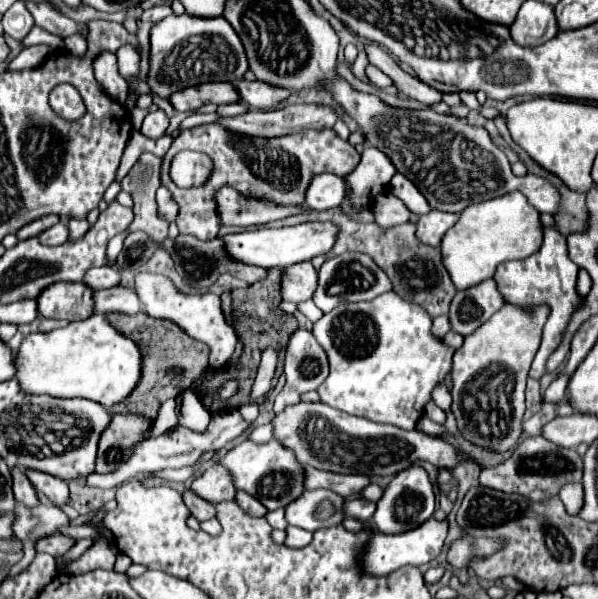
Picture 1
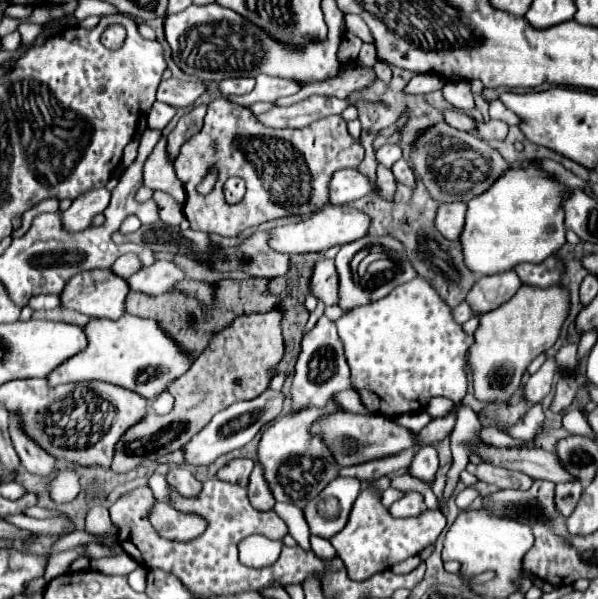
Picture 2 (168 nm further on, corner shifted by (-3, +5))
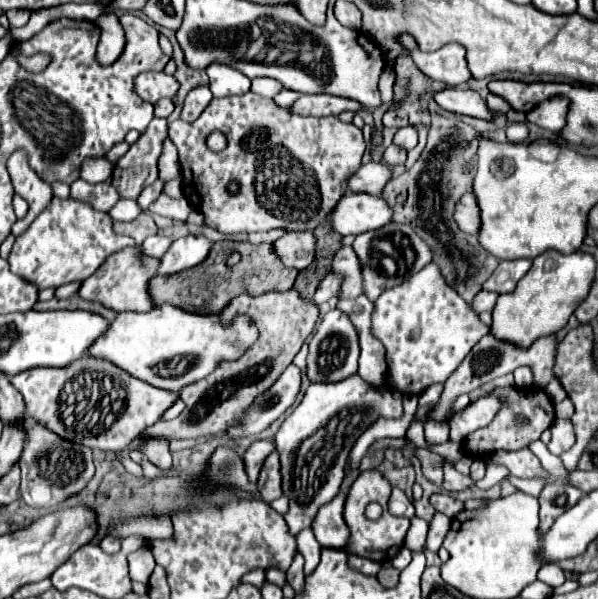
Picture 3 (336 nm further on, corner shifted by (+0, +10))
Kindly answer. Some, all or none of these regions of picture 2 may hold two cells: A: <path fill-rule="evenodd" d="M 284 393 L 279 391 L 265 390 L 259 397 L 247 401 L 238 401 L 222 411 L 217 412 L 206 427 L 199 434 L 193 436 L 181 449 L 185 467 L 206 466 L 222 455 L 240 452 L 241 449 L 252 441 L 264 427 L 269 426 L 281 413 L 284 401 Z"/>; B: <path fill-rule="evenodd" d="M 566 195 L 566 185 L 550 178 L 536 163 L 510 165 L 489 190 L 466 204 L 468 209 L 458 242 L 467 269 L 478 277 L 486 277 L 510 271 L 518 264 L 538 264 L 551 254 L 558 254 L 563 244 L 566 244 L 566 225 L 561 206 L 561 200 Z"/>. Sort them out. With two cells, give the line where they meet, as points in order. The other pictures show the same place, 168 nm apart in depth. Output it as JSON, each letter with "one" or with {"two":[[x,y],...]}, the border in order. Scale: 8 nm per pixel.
{"A":"one","B":"one"}

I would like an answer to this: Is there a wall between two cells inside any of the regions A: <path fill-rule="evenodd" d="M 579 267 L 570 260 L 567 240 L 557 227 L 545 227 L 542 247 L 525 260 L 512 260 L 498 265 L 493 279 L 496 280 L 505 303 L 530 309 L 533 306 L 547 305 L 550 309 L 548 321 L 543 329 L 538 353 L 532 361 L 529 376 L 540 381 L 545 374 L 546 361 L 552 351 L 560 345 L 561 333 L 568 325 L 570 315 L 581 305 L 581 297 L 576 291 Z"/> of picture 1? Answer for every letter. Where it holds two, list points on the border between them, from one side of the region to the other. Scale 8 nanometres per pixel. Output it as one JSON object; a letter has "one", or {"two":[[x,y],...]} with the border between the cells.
{"A":"one"}

